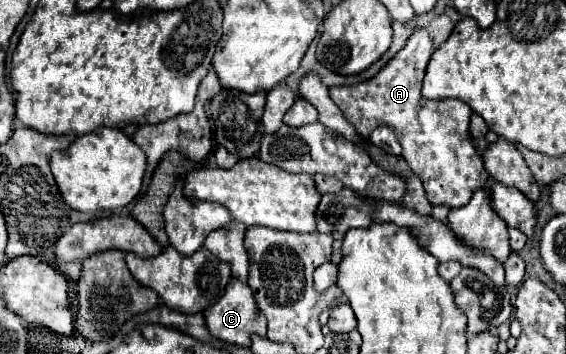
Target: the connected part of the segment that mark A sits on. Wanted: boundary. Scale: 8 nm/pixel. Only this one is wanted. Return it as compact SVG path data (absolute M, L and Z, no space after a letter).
M414 31L402 51L370 81L330 89L330 97L340 107L344 117L368 139L370 133L386 125L402 143L402 157L410 169L422 179L428 201L432 205L446 205L450 209L464 207L476 189L488 183L484 161L478 155L468 125L472 109L464 101L432 103L422 99L422 79L426 65L434 53L428 31Z

